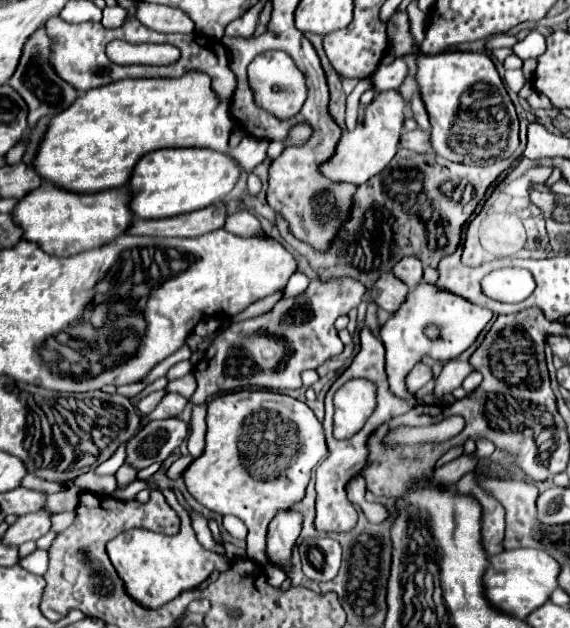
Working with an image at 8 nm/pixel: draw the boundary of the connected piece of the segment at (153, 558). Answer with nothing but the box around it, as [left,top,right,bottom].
[106,488,227,608]

